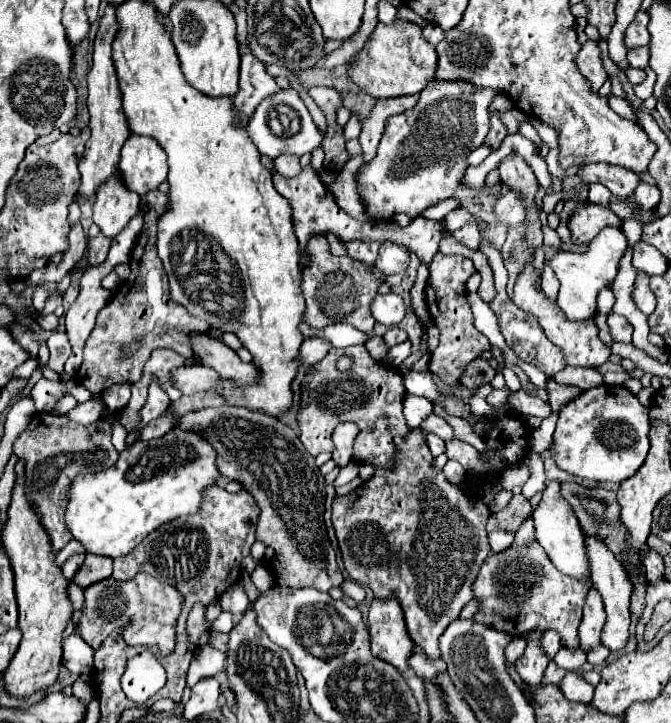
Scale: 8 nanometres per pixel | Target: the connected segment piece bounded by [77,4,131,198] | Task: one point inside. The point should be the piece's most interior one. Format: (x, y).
(107, 123)

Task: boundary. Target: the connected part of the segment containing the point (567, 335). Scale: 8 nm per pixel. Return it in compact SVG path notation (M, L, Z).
M525 266L525 270L521 272L517 284L515 284L515 294L513 294L513 302L525 310L537 316L541 328L545 330L547 338L561 348L563 356L565 356L565 364L567 366L589 366L589 368L597 368L603 362L609 360L611 356L611 348L607 348L605 344L601 344L599 336L597 336L597 326L593 320L585 320L585 322L571 322L565 318L565 314L559 310L559 306L555 302L549 302L547 296L539 290L535 290L535 278L537 272L533 266Z

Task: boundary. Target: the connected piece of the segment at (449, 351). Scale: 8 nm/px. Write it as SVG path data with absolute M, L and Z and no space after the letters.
M437 252L431 262L431 274L425 286L425 298L429 304L429 314L441 330L441 340L439 340L439 348L431 354L429 370L435 376L439 376L445 384L459 380L463 368L491 346L489 340L473 326L473 314L465 296L465 280L475 272L477 270L471 258L465 256L455 256L455 254L445 256L443 252Z

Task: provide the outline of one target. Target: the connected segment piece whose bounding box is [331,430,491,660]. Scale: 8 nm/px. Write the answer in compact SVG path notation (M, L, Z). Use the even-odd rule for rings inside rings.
M413 430L405 438L395 438L399 448L397 468L393 472L379 468L369 482L361 484L361 488L347 496L337 496L333 502L331 520L349 576L363 586L369 586L375 592L375 598L397 598L405 612L411 640L415 646L423 648L427 658L435 660L441 658L439 636L453 620L459 618L463 606L473 598L473 580L489 554L485 524L491 512L483 500L477 504L455 484L451 484L441 470L431 466L433 456L423 436L425 432Z

